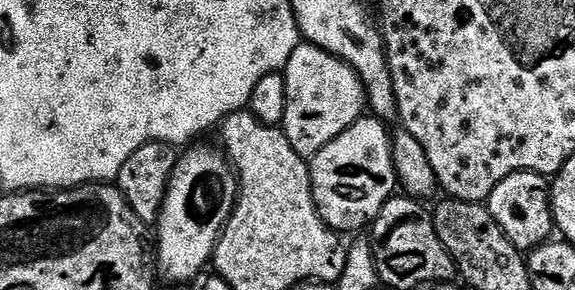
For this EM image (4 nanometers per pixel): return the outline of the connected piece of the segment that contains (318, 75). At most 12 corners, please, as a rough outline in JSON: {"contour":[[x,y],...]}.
{"contour":[[307,41],[284,66],[282,130],[317,155],[365,114],[364,83]]}

